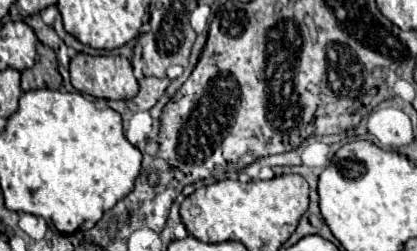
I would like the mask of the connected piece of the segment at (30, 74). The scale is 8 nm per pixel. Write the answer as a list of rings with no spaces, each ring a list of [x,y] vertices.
[[[38,43],[37,55],[32,68],[21,72],[21,88],[24,92],[39,89],[58,89],[62,85],[62,77],[58,73],[56,55],[50,47]]]

